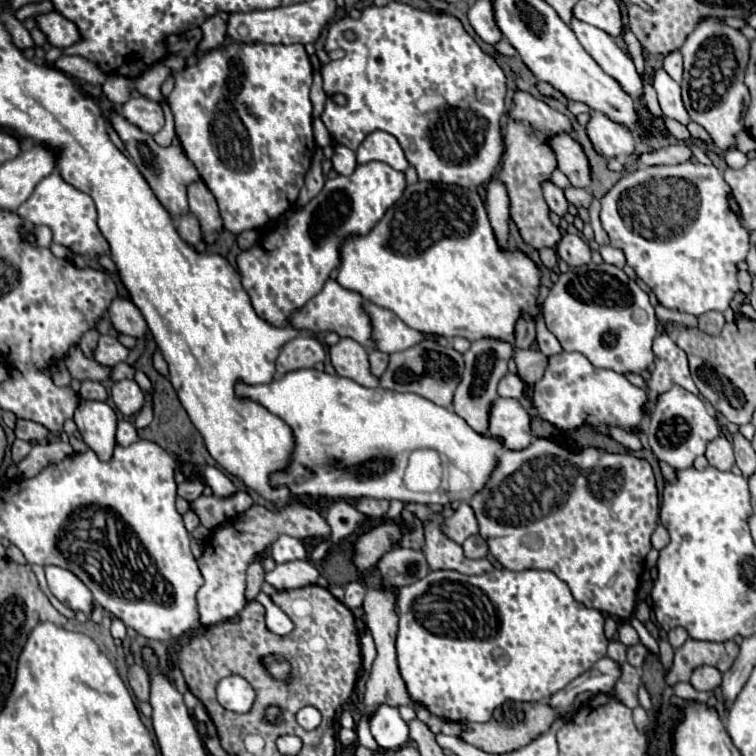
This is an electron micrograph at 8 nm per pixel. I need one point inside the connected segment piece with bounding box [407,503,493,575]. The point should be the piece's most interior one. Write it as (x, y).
(441, 553)

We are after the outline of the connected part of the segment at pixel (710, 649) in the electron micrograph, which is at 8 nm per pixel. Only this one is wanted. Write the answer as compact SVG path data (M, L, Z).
M687 639L685 645L675 649L675 665L667 675L667 683L675 685L677 681L689 681L689 673L699 665L713 665L725 673L739 653L735 641L729 643L705 643L697 639Z

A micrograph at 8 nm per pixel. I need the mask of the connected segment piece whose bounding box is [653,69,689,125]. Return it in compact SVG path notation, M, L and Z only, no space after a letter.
M657 69L653 73L653 87L657 91L659 105L661 105L663 113L667 117L677 119L683 125L687 125L689 123L689 115L687 115L687 111L683 107L683 101L681 101L681 87L679 87L679 83L675 83L665 69Z

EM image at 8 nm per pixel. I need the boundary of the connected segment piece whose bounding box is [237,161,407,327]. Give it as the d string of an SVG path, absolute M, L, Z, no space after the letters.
M383 161L357 165L353 175L327 179L317 197L297 209L285 225L279 225L261 241L263 251L259 251L259 243L253 249L241 251L237 265L257 315L275 327L285 327L289 313L301 309L313 295L317 295L331 271L339 265L341 241L347 235L369 233L385 211L403 195L405 187L405 173L395 171Z

